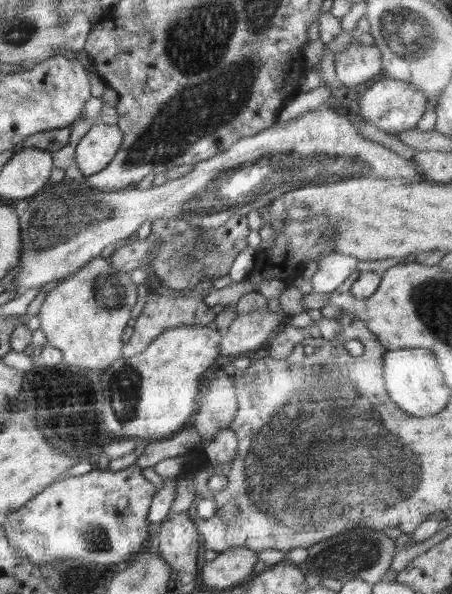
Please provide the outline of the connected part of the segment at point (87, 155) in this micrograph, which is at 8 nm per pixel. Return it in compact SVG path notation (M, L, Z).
M96 123L78 142L75 162L84 177L105 170L121 147L123 133L117 125Z

